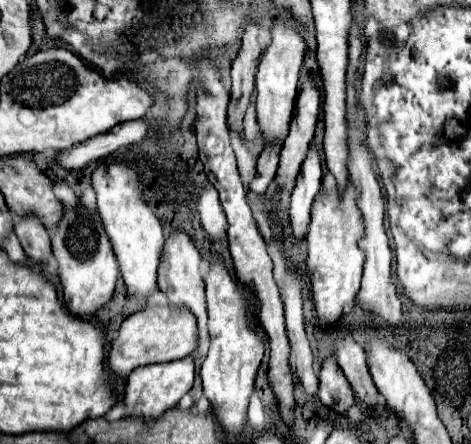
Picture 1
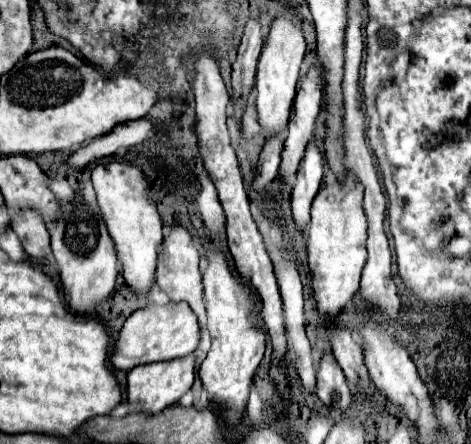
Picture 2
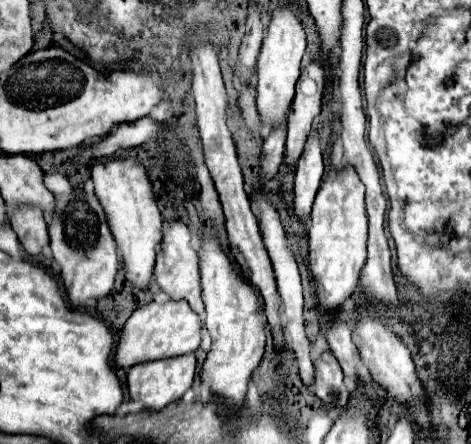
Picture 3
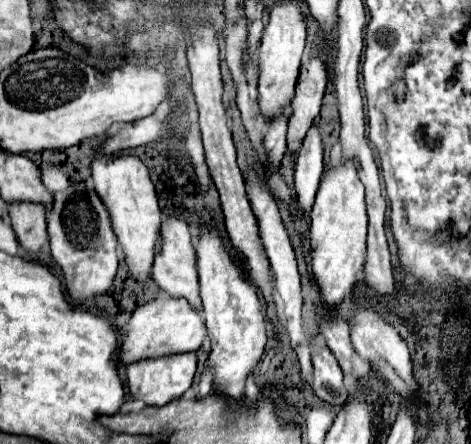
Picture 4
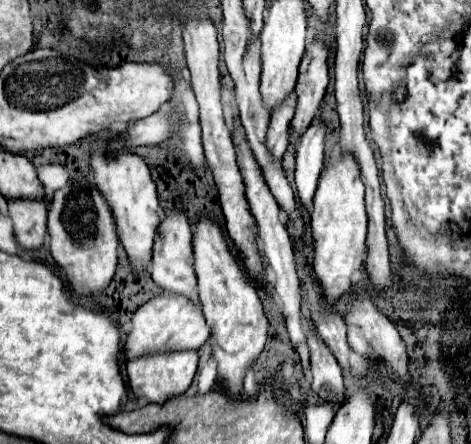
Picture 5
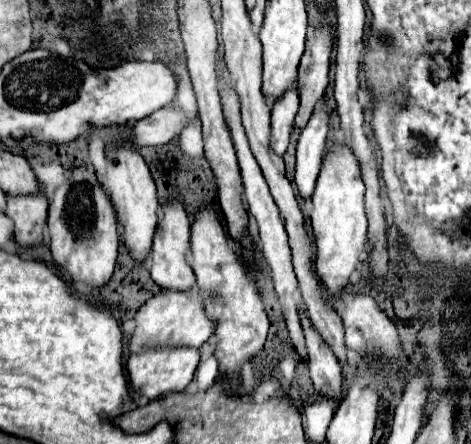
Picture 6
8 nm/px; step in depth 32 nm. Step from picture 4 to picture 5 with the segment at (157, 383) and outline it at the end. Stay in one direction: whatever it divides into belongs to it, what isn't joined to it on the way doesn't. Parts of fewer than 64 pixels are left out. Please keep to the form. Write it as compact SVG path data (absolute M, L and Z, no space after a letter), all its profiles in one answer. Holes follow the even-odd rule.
M176 350L176 352L156 352L156 354L144 354L138 358L130 358L126 362L128 382L136 396L146 398L148 402L162 404L168 400L168 396L184 394L194 378L198 366L198 352L196 350Z

